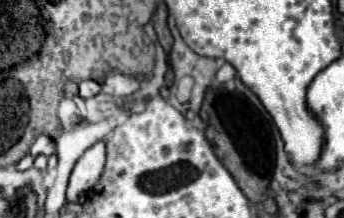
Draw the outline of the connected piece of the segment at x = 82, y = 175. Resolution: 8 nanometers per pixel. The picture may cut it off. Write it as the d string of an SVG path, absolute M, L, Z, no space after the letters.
M97 141L91 149L87 149L83 153L83 157L77 161L71 179L69 179L69 187L67 187L67 199L69 201L77 201L79 193L91 189L105 167L105 143Z

